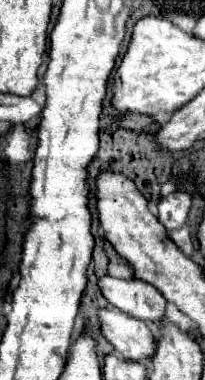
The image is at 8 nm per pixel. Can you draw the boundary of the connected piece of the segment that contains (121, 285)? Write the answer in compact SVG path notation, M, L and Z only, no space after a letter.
M104 276L100 280L100 290L114 308L132 318L158 324L166 316L164 296L144 280L120 280L114 276Z

